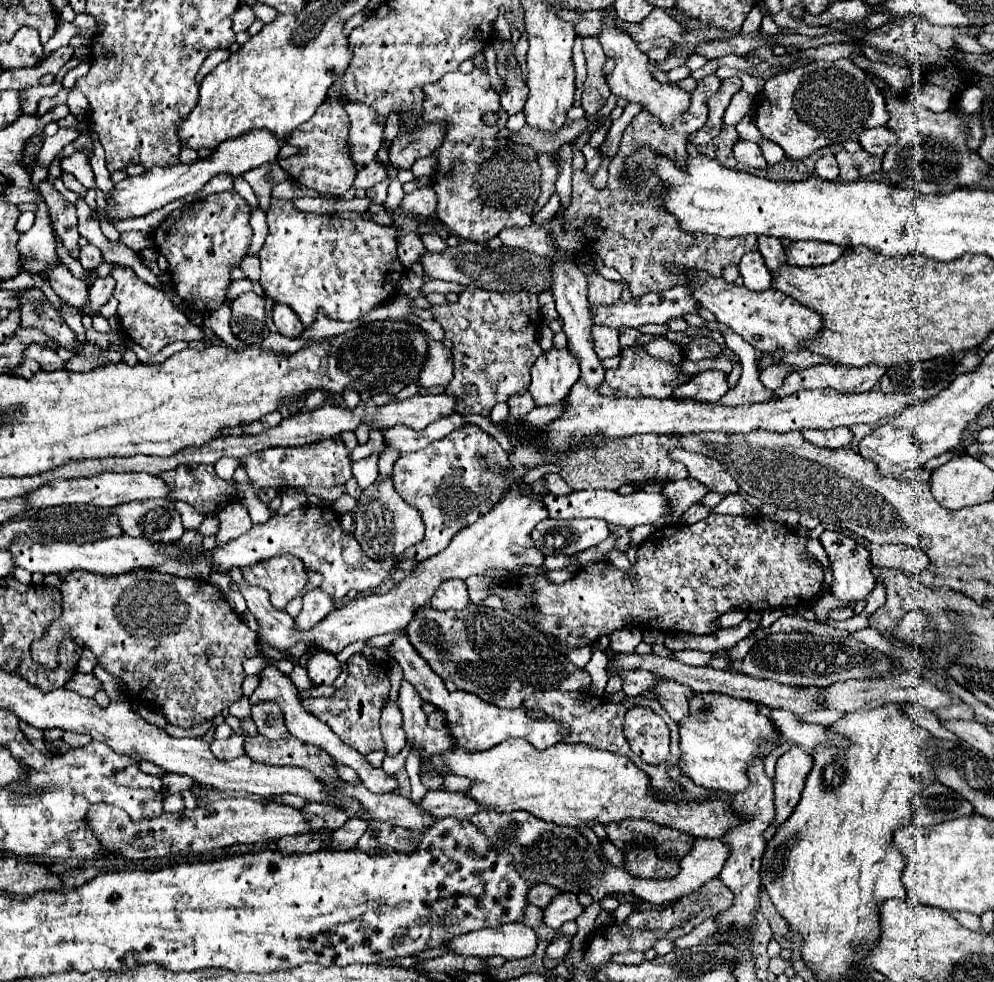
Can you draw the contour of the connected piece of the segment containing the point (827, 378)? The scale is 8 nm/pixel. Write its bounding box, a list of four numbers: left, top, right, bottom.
[774,364,886,398]

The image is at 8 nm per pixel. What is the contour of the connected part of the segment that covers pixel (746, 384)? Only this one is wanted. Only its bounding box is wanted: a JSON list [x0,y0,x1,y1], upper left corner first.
[718,366,774,404]

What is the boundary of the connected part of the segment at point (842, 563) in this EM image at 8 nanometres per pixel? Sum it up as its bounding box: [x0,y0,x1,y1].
[820,532,876,600]

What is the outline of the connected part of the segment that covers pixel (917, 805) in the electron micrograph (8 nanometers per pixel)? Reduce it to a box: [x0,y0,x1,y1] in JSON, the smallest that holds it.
[914,782,974,826]

